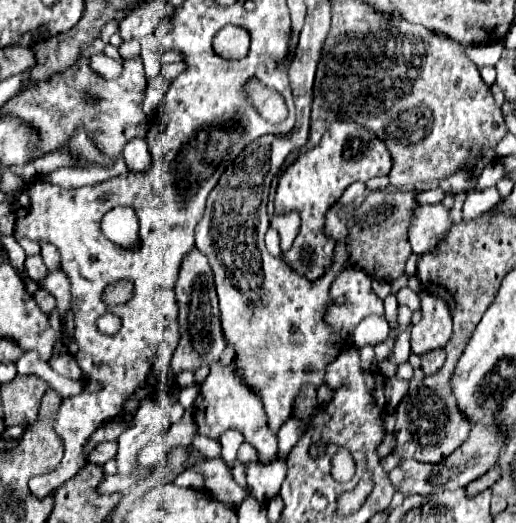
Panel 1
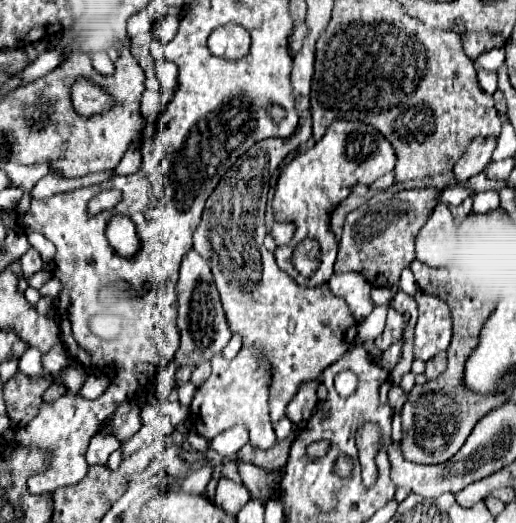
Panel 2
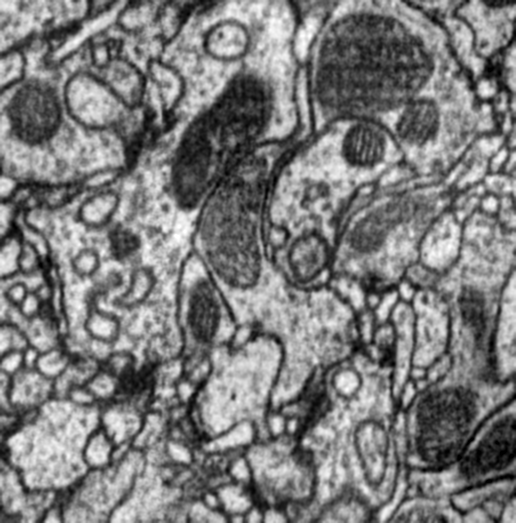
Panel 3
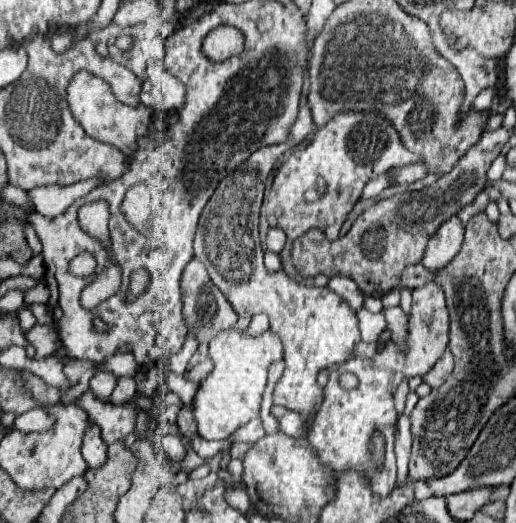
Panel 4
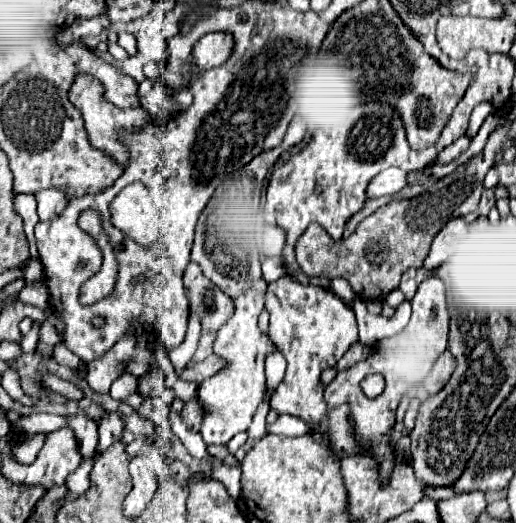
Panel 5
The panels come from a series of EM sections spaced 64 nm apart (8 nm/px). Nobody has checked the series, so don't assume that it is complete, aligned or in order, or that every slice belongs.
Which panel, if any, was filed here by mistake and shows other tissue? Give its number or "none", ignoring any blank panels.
none

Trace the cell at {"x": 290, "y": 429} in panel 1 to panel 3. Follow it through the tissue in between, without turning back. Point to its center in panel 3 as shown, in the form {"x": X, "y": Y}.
{"x": 276, "y": 422}

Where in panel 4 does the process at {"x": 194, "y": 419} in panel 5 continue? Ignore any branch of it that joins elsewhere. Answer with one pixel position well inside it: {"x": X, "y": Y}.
{"x": 186, "y": 421}

